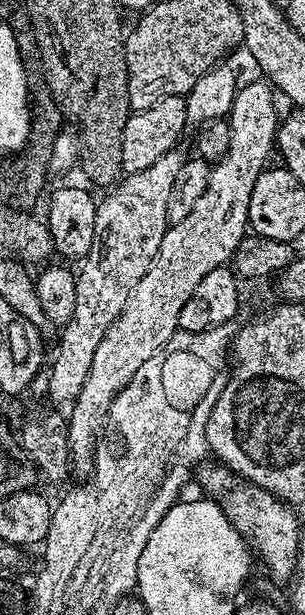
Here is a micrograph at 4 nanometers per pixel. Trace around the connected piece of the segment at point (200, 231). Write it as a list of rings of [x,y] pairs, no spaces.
[[[271,82],[248,83],[237,90],[232,106],[232,114],[227,116],[228,127],[231,129],[230,145],[226,153],[220,159],[215,160],[212,172],[208,178],[206,189],[198,201],[182,217],[182,221],[171,224],[166,234],[162,237],[162,245],[158,245],[158,253],[146,269],[146,277],[134,285],[134,289],[127,299],[126,305],[122,305],[122,313],[106,329],[106,337],[98,345],[94,353],[94,361],[90,364],[90,373],[86,377],[86,385],[78,393],[78,397],[71,404],[72,415],[67,416],[68,420],[68,444],[72,446],[71,466],[80,475],[84,477],[91,476],[94,471],[94,456],[96,454],[96,444],[98,442],[98,432],[102,427],[102,420],[107,416],[108,408],[116,400],[116,395],[129,381],[131,381],[138,369],[158,353],[170,341],[178,330],[178,313],[182,313],[182,305],[190,301],[190,293],[198,289],[198,284],[202,282],[202,277],[214,269],[225,266],[231,260],[238,245],[243,241],[248,226],[248,206],[250,205],[250,193],[254,193],[254,181],[266,169],[269,162],[268,154],[273,154],[274,144],[276,142],[276,133],[278,130],[278,115],[276,119],[276,99],[274,88]]]

